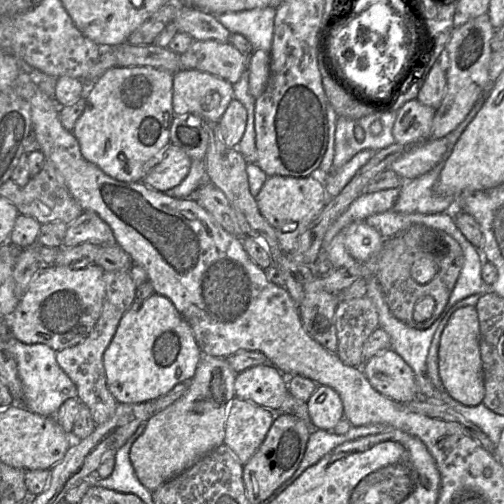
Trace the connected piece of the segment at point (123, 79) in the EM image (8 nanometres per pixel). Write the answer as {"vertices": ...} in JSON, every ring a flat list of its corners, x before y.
{"vertices":[[115,66,99,76,87,89,85,108,72,130,82,156,118,181,142,182,170,144,170,125,175,117,172,107,173,73,144,66]]}

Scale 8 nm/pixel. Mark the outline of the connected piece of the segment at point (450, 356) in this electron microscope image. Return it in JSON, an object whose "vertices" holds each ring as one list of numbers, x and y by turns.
{"vertices":[[475,306,461,307,450,316,440,339,438,368,444,389,453,399,466,406,482,403,485,387,480,355,480,325]]}

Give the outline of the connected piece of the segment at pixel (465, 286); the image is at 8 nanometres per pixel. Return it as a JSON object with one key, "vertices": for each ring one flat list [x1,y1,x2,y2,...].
{"vertices":[[455,222,452,228,448,229,448,234,460,244,464,254,464,264,445,306,445,312,448,312,455,303,466,297,492,292,491,285,485,283,481,277,482,265,485,262,481,251,466,239]]}

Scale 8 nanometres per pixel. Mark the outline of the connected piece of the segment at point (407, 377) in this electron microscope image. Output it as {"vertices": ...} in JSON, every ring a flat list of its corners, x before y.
{"vertices":[[391,348,365,361,361,369,370,385,394,402,423,398,419,396,412,368]]}

